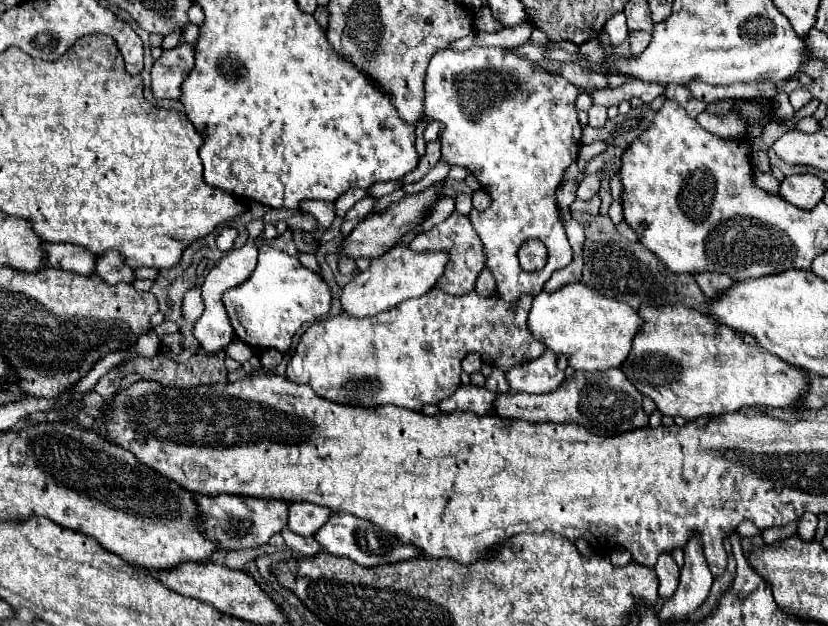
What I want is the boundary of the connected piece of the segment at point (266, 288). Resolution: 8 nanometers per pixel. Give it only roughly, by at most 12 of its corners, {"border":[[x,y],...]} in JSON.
{"border":[[276,247],[222,297],[234,333],[288,351],[330,289]]}

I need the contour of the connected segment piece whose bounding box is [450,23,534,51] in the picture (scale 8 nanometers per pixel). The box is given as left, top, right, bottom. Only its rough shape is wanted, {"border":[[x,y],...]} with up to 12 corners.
{"border":[[532,23],[496,33],[474,31],[452,43],[452,51],[472,45],[516,49],[530,39]]}

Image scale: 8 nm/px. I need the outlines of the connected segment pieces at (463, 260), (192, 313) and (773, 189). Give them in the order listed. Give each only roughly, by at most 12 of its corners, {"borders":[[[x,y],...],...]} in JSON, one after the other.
{"borders":[[[454,211],[418,233],[416,253],[444,251],[436,289],[468,295],[486,269],[484,245],[470,217]],[[190,287],[182,301],[182,317],[196,323],[204,311],[200,287]],[[756,173],[754,181],[768,193],[778,193],[780,183],[772,173]]]}

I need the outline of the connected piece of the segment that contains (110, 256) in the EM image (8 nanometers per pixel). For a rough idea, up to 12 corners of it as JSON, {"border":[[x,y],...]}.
{"border":[[116,251],[96,259],[94,275],[104,283],[132,283],[130,269]]}

